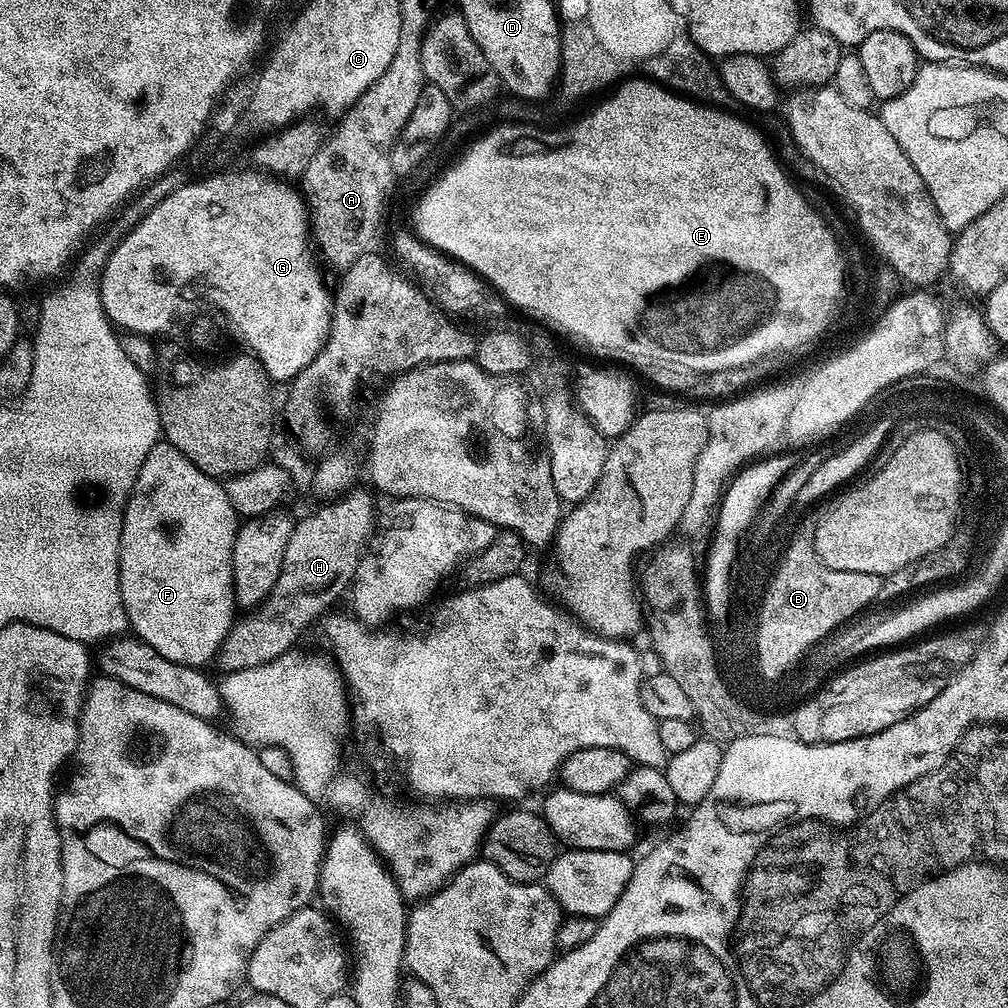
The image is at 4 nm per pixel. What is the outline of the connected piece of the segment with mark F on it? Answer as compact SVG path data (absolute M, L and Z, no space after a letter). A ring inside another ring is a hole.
M161 442L152 447L150 454L146 454L146 462L142 462L142 470L138 470L138 478L126 502L120 539L120 589L131 631L142 643L158 650L162 658L170 658L170 662L185 664L191 668L203 669L204 663L215 652L217 655L223 649L224 640L228 637L228 632L238 616L238 605L232 585L232 551L237 527L238 517L228 497L228 489L217 477L208 476L202 470L198 470L198 466L194 466L194 462L190 462L190 458L186 458L186 454L182 454L182 450L178 450L173 444Z

